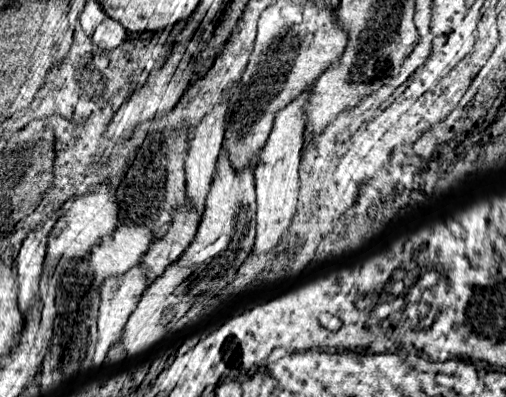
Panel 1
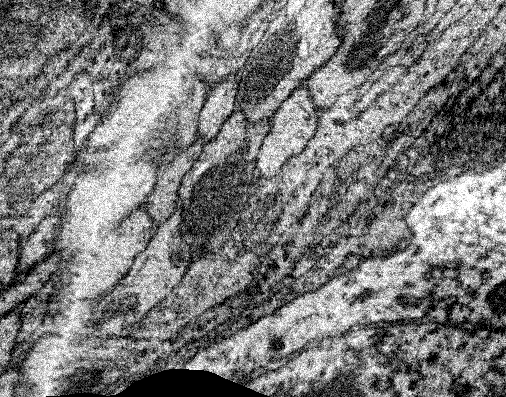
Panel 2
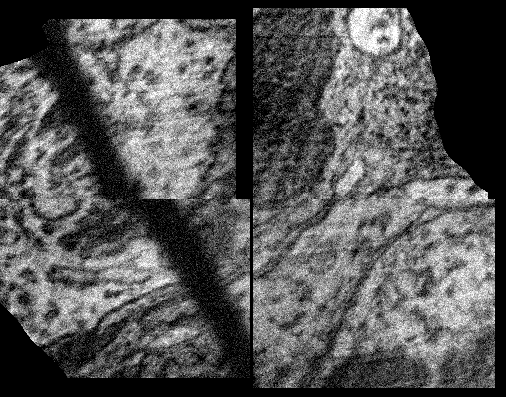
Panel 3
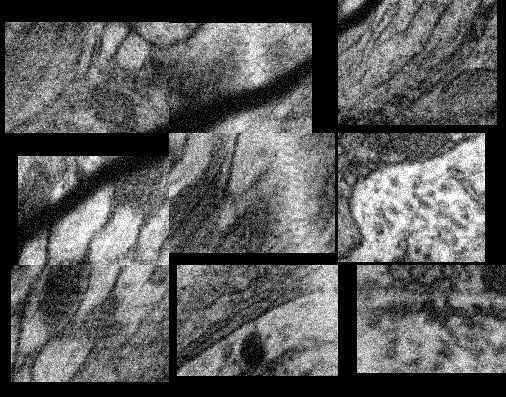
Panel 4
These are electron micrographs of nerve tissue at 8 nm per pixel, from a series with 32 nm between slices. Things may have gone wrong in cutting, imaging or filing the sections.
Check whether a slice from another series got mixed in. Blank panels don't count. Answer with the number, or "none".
3

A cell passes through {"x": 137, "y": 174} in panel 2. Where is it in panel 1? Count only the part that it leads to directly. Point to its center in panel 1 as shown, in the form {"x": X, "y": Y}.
{"x": 120, "y": 252}

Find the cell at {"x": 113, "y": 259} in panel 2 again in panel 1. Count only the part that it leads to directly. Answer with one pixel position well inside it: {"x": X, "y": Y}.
{"x": 120, "y": 296}

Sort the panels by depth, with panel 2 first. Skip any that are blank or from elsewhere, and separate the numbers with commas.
2, 4, 1

